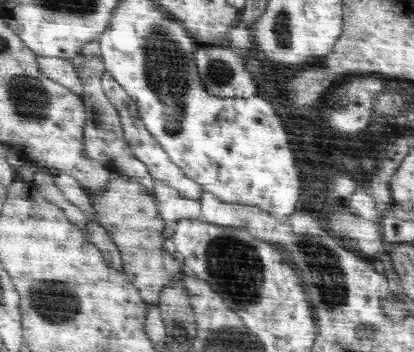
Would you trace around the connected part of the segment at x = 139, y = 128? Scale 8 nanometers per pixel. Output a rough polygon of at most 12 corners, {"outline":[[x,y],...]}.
{"outline":[[107,71],[100,84],[118,111],[125,141],[155,181],[198,201],[186,176],[140,116],[136,101]]}

